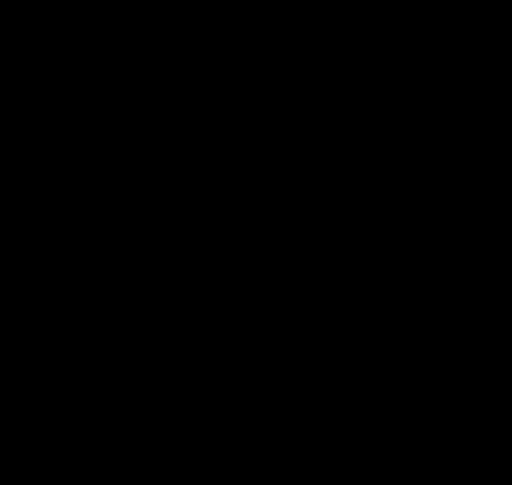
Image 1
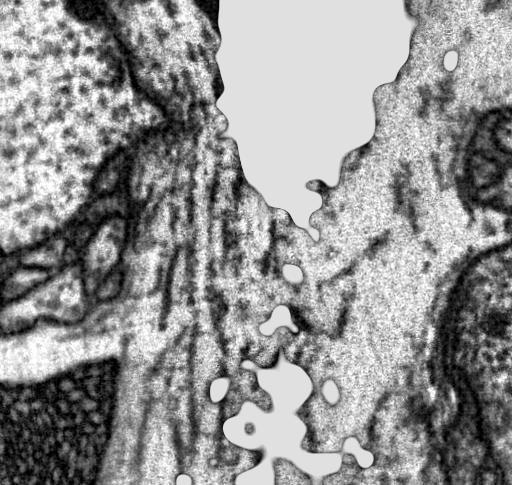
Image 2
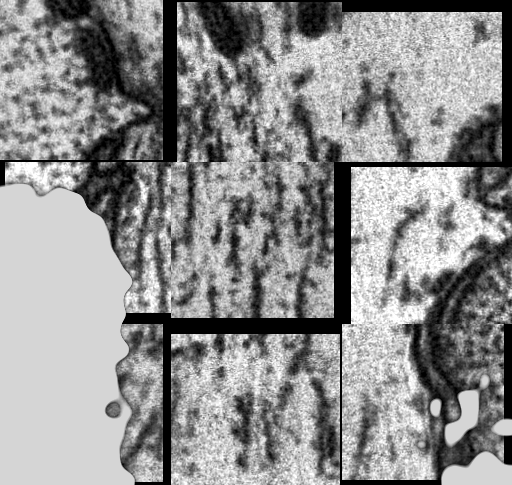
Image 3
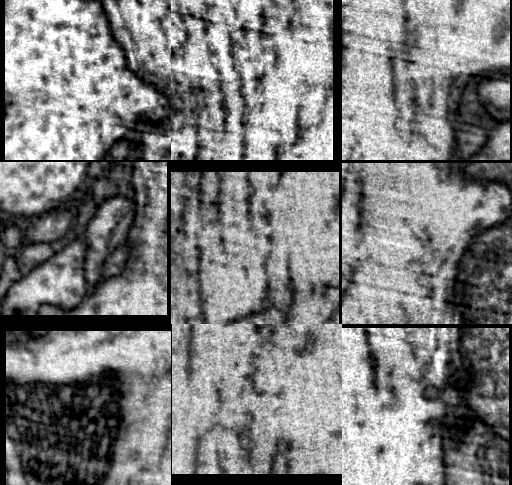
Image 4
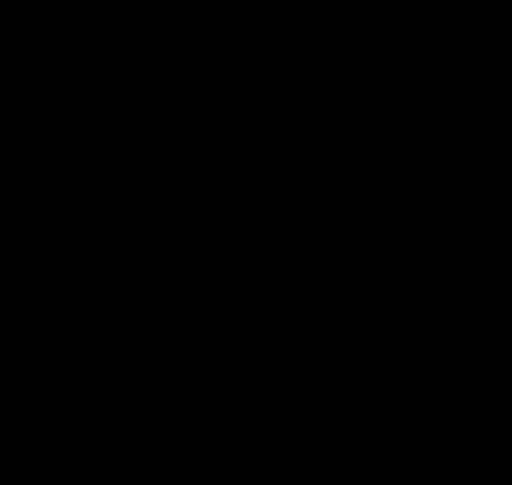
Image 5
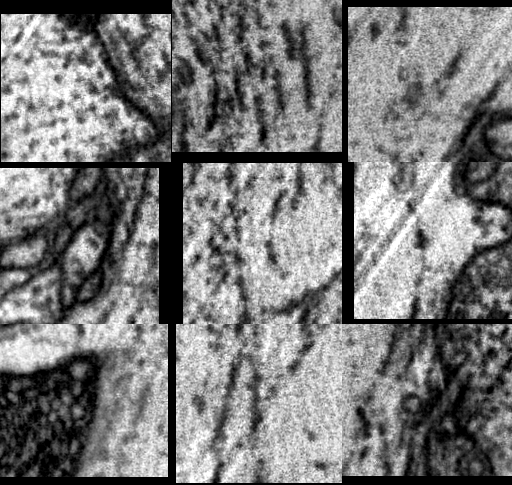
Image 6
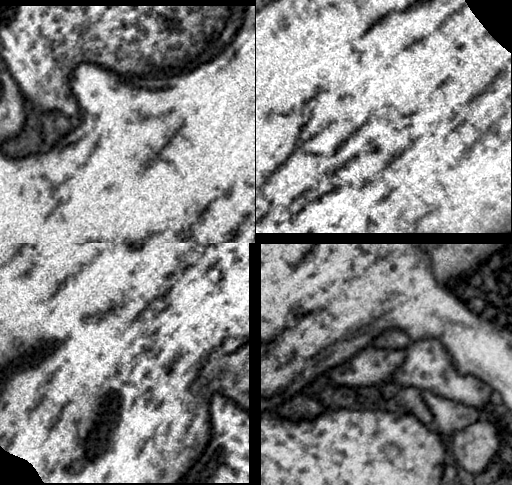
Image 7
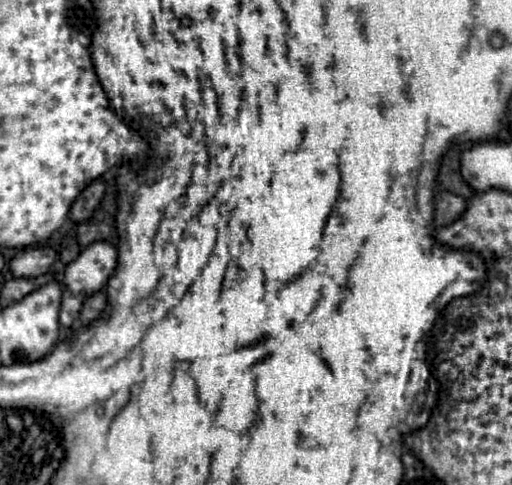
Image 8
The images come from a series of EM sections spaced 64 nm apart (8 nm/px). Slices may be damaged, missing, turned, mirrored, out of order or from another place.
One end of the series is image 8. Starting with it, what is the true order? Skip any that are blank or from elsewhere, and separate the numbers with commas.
8, 4, 6, 2, 7, 3

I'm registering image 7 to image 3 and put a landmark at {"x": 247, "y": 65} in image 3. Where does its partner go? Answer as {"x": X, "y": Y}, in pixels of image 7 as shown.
{"x": 121, "y": 367}

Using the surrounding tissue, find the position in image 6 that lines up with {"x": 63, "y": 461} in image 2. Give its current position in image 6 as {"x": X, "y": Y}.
{"x": 48, "y": 449}

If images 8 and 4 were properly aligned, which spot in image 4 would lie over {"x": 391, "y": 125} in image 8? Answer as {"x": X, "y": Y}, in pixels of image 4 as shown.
{"x": 400, "y": 62}

